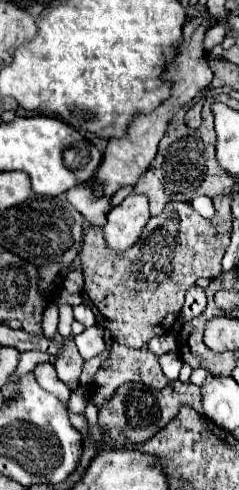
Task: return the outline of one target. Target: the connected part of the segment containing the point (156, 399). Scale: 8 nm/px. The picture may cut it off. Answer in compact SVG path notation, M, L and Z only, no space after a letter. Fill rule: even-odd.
M168 382L162 390L152 392L150 388L134 388L130 384L120 386L112 398L100 408L98 412L98 424L100 428L104 428L106 436L110 436L112 444L120 444L120 440L130 440L132 444L142 444L146 440L150 440L156 432L160 432L180 410L182 404L190 404L196 412L200 412L204 416L204 408L200 408L202 404L202 396L200 396L200 386L192 384L192 382Z

